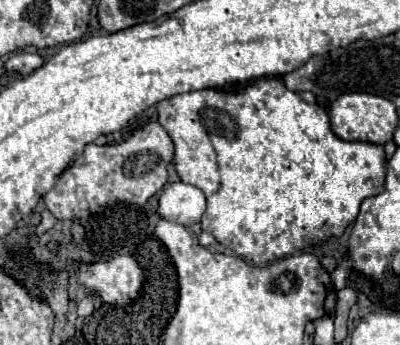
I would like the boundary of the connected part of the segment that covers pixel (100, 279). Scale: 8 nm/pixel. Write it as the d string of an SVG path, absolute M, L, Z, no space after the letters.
M116 256L92 266L78 264L78 282L100 294L106 304L128 304L142 288L144 272L132 256Z

